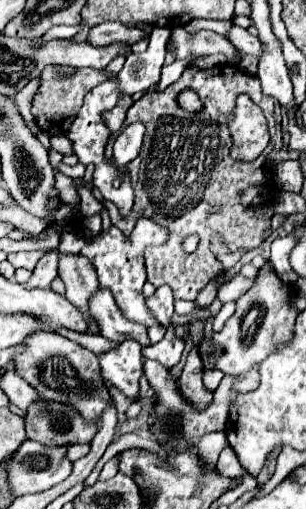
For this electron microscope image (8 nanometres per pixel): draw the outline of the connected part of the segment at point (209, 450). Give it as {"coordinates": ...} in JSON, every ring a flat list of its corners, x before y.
{"coordinates":[[225,432,219,434,205,434,199,442,199,458,201,458,201,466,203,470,211,470,217,466,217,458,221,454,221,450,227,446,227,438]]}

